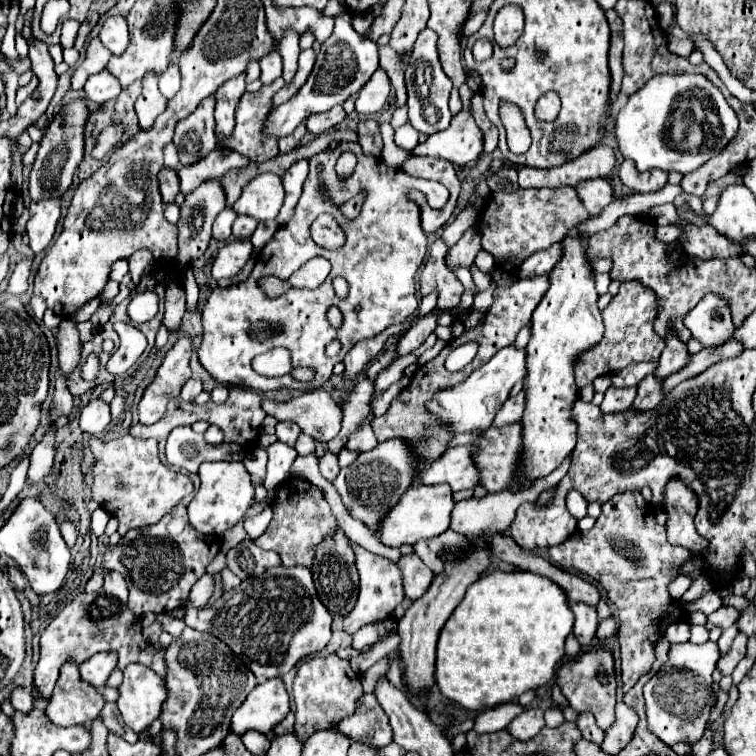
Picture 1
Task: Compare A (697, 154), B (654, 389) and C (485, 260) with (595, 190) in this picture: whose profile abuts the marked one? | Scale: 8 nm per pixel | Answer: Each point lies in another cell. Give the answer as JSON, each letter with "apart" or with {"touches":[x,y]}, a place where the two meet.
{"A":"apart","B":"apart","C":"apart"}

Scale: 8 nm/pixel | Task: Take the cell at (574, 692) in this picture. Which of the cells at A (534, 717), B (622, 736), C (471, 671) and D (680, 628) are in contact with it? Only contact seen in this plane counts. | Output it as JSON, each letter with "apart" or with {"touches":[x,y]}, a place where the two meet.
{"A":"apart","B":{"touches":[615,716]},"C":{"touches":[557,670]},"D":"apart"}

